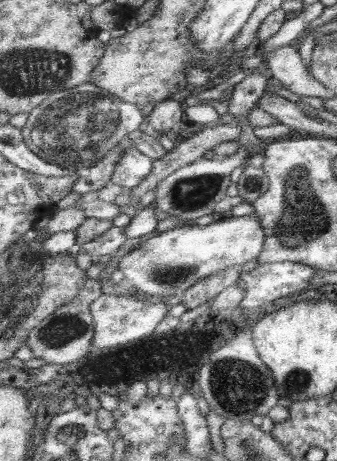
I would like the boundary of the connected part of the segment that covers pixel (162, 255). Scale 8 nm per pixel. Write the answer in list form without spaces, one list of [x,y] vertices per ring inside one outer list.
[[[256,213],[241,217],[227,216],[207,225],[175,226],[171,230],[161,232],[141,242],[138,248],[125,254],[119,262],[119,269],[125,277],[124,283],[137,292],[153,296],[176,295],[180,297],[184,291],[205,277],[211,277],[233,265],[241,266],[252,259],[258,260],[259,255],[265,249],[265,239],[267,238],[264,227],[261,225],[260,216]]]

